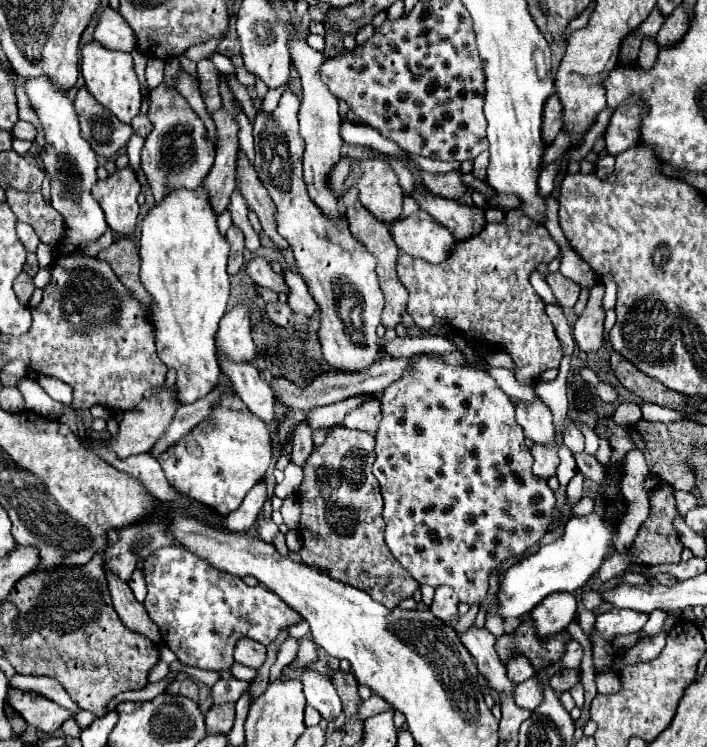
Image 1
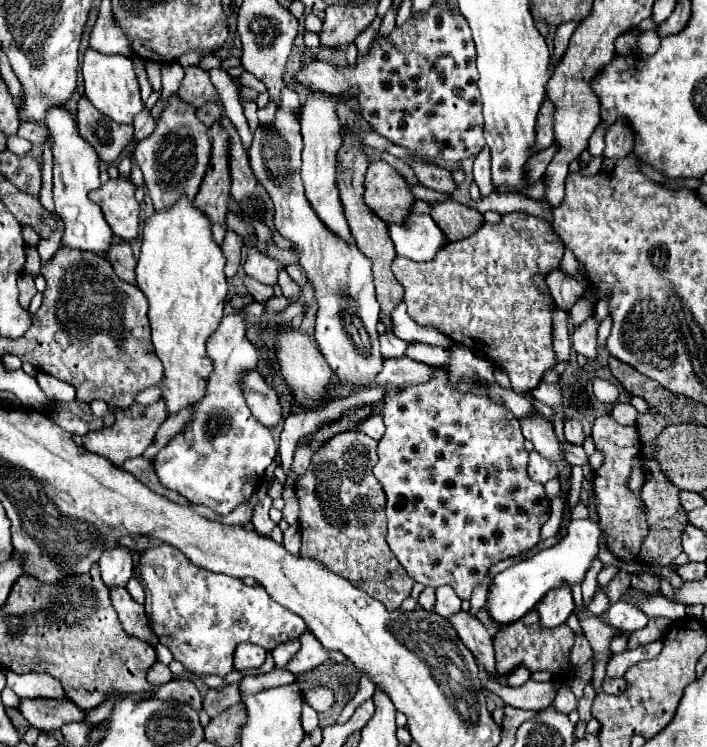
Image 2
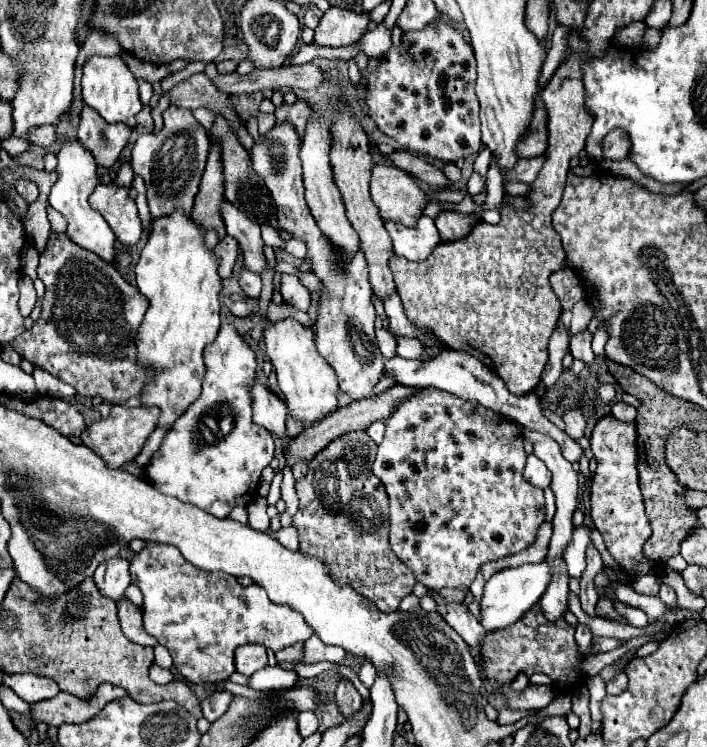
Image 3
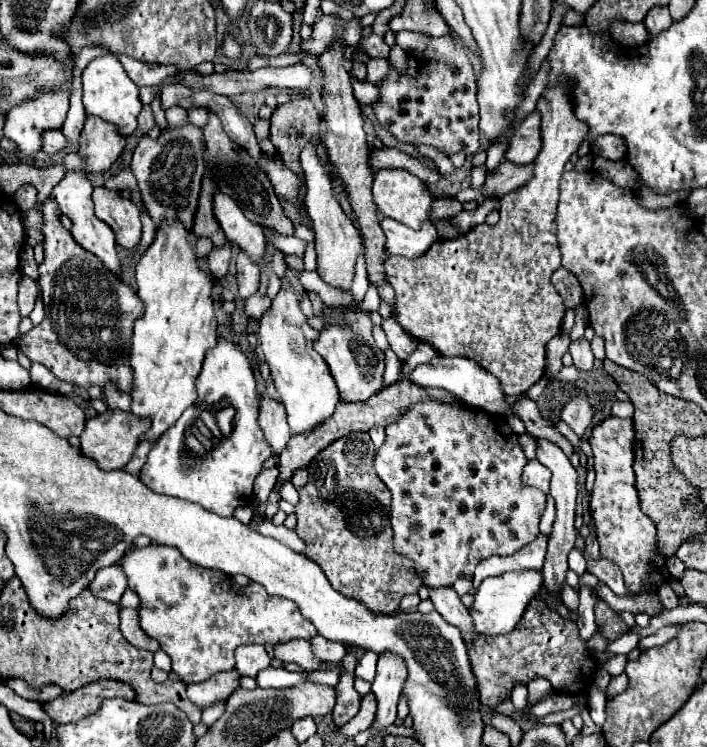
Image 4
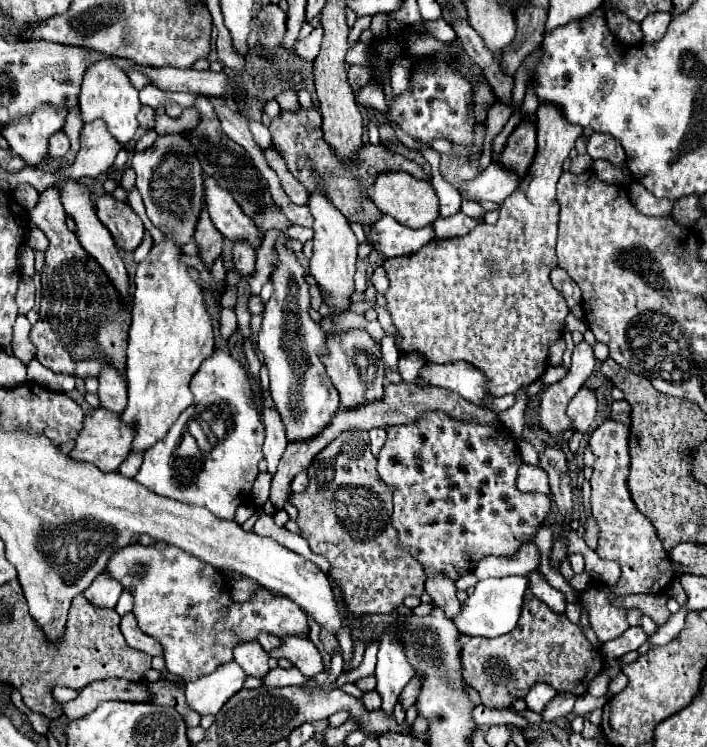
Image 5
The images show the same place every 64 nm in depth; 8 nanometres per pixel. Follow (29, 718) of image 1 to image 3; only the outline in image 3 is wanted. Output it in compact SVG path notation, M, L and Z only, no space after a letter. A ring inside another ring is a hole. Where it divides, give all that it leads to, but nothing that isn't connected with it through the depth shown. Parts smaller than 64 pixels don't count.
M100 684L98 690L88 698L88 700L80 700L72 694L64 694L60 692L58 696L50 698L50 700L42 700L32 704L32 718L36 722L44 722L48 726L60 726L66 722L84 722L88 720L92 714L100 712L100 708L104 708L104 704L108 700L116 700L128 696L128 692L120 686L114 684Z

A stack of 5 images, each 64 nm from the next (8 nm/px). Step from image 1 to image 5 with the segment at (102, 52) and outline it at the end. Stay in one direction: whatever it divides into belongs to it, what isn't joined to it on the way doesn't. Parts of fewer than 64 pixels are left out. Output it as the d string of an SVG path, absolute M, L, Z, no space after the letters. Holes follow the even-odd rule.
M102 60L102 62L94 64L92 68L88 68L88 72L84 74L82 90L80 90L80 120L84 124L100 118L106 122L108 132L120 144L126 144L134 138L134 134L138 130L138 120L136 120L138 112L140 112L138 90L130 84L128 76L124 72L120 72L120 68L116 68L116 64L112 64L110 60Z

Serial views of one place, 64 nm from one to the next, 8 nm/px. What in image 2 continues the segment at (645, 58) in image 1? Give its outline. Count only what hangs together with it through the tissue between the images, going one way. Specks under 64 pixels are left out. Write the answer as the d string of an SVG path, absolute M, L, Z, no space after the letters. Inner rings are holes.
M646 30L638 38L638 48L642 58L648 58L648 54L654 54L660 48L660 36L654 30Z

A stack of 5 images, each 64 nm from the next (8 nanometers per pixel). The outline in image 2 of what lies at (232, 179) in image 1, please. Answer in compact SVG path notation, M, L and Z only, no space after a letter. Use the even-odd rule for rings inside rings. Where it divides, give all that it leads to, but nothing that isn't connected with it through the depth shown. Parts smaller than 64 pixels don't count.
M220 122L210 130L212 158L202 180L200 192L194 198L194 206L210 218L212 224L224 224L230 200L230 172L228 172L228 136Z

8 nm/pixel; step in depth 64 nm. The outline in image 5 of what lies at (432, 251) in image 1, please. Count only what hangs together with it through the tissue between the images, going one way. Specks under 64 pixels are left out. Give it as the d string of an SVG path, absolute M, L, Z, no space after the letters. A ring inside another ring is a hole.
M382 216L366 232L366 242L372 246L372 250L380 252L386 258L412 254L420 250L420 246L428 244L428 240L432 238L434 238L432 226L414 230L396 222L392 216Z

